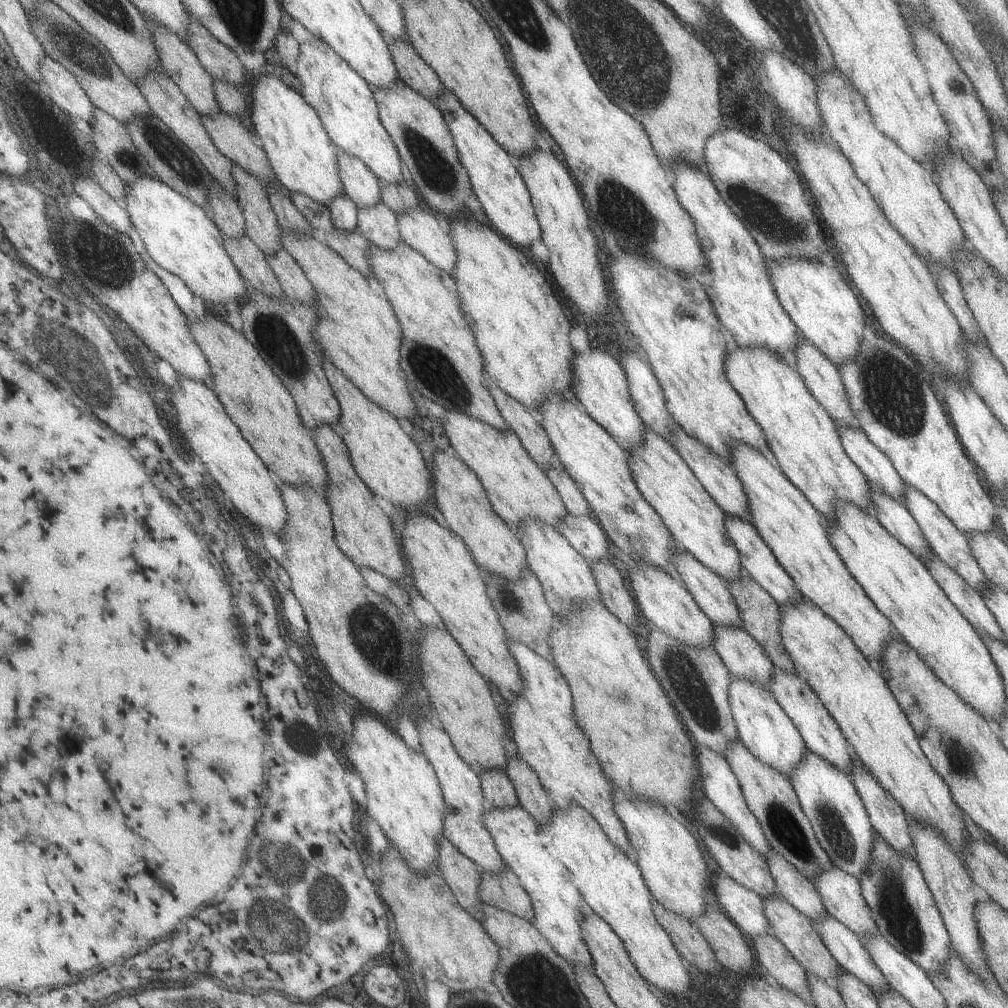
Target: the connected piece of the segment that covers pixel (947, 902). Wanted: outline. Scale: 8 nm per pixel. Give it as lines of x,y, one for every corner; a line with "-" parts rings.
909,820
909,833
914,845
915,859
922,871
926,884
934,897
934,902
940,911
946,930
949,932
951,948
961,956
961,959
987,983
992,974
986,964
981,938
978,936
977,924
974,918
974,909
978,901
989,899
984,889
981,889
970,876
969,870
960,855
947,843
946,839
930,825

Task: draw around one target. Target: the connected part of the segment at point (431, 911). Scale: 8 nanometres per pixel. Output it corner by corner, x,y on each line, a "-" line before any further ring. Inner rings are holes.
389,842
386,851
380,855
381,858
378,861
383,874
379,884
380,896
392,910
403,950
409,955
409,958
419,964
425,980
436,980
445,984
452,993
460,994
462,991
473,991
474,989
488,991
498,964
499,948
488,936
481,922
462,908
461,904
458,904
442,875
432,871
419,875
408,866
402,855

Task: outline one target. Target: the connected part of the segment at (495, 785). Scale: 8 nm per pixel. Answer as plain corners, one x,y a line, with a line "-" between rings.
484,769
478,772
485,806
489,809
519,805
512,781
504,771

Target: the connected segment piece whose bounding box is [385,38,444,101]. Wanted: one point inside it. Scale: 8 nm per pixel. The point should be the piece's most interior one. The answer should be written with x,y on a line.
411,69

